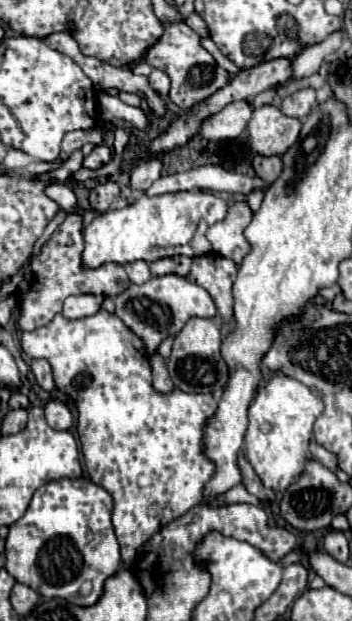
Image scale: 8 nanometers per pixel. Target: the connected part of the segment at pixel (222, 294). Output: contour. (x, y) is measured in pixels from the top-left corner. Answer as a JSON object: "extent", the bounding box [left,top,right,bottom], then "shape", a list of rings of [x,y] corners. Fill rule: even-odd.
{"extent":[188,253,238,323],"shape":[[[218,253],[196,257],[188,273],[190,281],[202,285],[210,293],[210,297],[214,297],[218,315],[222,317],[224,323],[234,323],[232,283],[236,273],[238,273],[236,263],[226,257],[220,257]]]}

